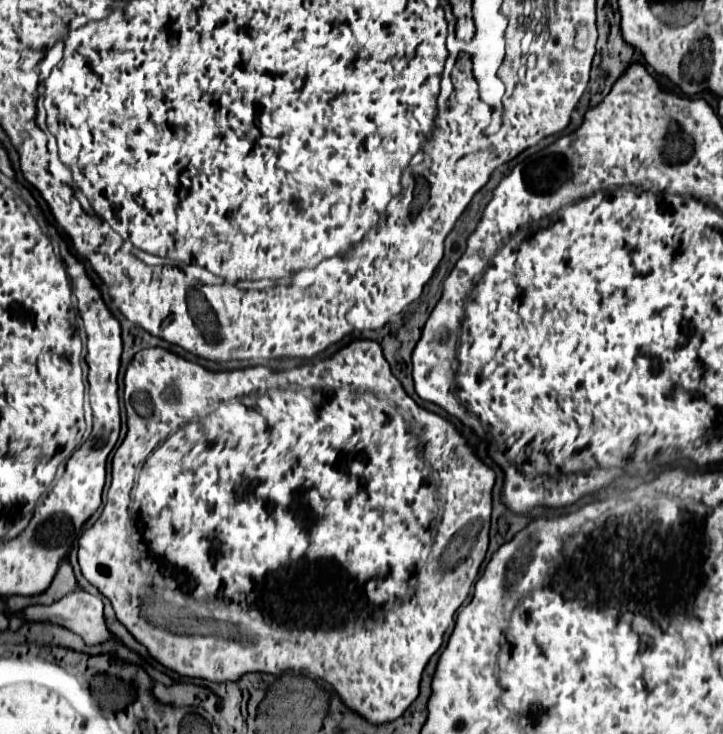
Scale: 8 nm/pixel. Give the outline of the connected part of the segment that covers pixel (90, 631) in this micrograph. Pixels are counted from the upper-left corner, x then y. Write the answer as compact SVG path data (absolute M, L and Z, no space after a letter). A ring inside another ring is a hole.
M76 588L52 606L30 606L24 610L32 622L52 622L82 636L88 646L98 646L114 640L116 636L106 628L102 614L102 600Z

